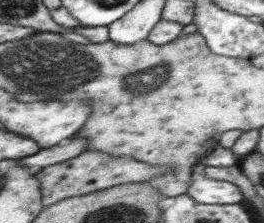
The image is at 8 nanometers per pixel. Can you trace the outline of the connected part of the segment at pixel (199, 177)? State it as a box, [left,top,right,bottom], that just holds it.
[187,166,244,205]

